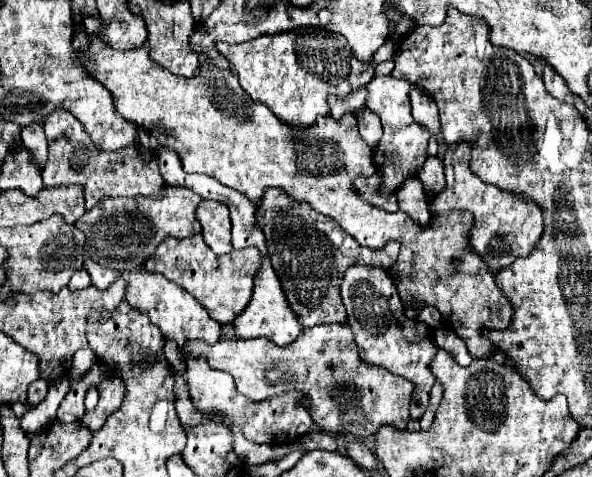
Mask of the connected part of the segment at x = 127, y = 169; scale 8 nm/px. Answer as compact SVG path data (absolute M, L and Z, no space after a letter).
M56 110L44 118L44 132L48 138L48 160L42 170L44 186L80 184L84 188L86 210L94 208L104 196L154 196L164 186L164 178L156 164L156 152L132 146L100 152L90 142L84 126L66 110Z

